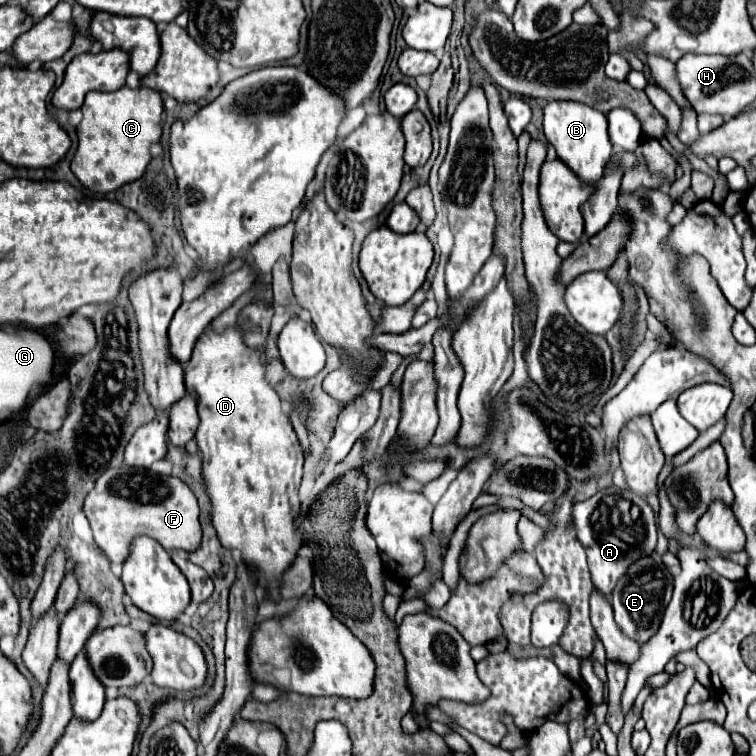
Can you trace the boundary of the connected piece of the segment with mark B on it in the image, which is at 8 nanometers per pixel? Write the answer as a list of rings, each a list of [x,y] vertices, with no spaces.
[[[549,101],[543,109],[543,133],[553,143],[557,157],[567,163],[581,181],[599,181],[613,147],[607,135],[607,119],[601,111],[577,101]]]

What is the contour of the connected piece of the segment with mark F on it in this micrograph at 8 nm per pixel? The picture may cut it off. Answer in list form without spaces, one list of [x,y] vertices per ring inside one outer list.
[[[119,467],[107,469],[85,499],[83,513],[91,523],[95,545],[111,563],[123,563],[129,555],[129,543],[137,535],[159,541],[165,549],[193,551],[201,539],[199,505],[191,489],[177,477],[159,475],[149,469]]]

